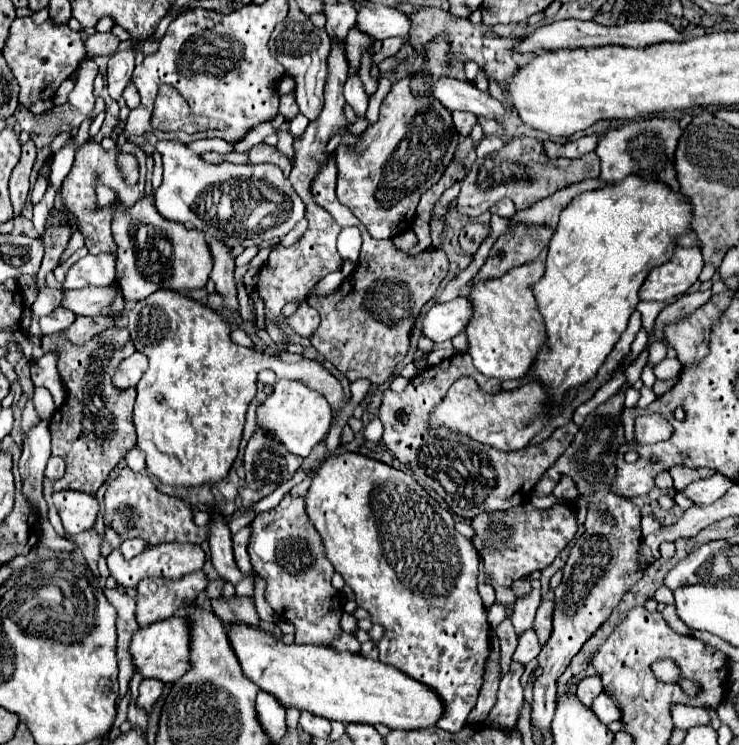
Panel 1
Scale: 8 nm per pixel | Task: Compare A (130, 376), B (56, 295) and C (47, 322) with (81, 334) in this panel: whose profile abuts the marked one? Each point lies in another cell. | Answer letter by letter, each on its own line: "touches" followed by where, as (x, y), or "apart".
A: apart
B: apart
C: touches (71, 324)

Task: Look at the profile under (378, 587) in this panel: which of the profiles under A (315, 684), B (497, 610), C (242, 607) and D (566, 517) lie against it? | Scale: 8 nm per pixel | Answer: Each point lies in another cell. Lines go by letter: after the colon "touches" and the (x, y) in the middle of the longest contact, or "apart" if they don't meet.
A: touches (420, 682)
B: touches (487, 621)
C: apart
D: touches (475, 549)

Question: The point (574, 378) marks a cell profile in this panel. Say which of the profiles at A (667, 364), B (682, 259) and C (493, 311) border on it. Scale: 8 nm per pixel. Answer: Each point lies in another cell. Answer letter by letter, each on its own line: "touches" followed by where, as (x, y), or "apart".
A: apart
B: touches (651, 270)
C: touches (540, 314)

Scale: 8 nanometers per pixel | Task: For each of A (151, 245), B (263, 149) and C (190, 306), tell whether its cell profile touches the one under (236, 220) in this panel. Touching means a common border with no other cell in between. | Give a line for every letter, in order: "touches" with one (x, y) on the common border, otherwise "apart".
A: touches (161, 216)
B: touches (274, 164)
C: apart

